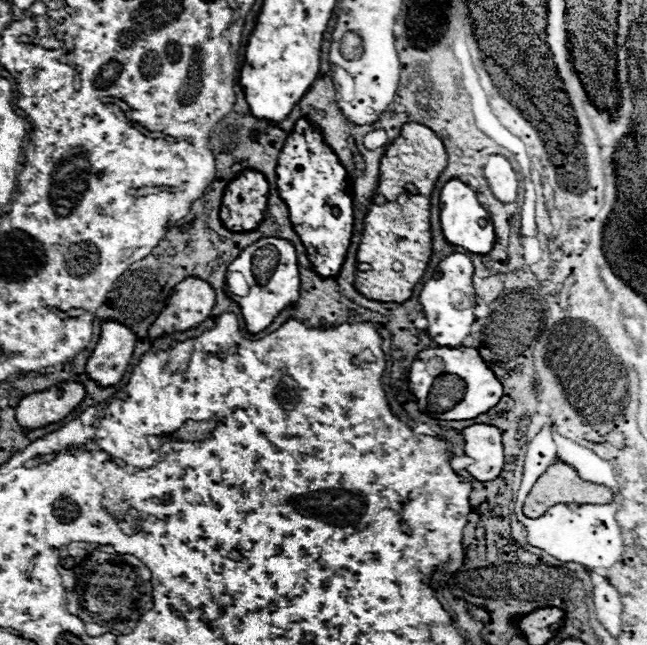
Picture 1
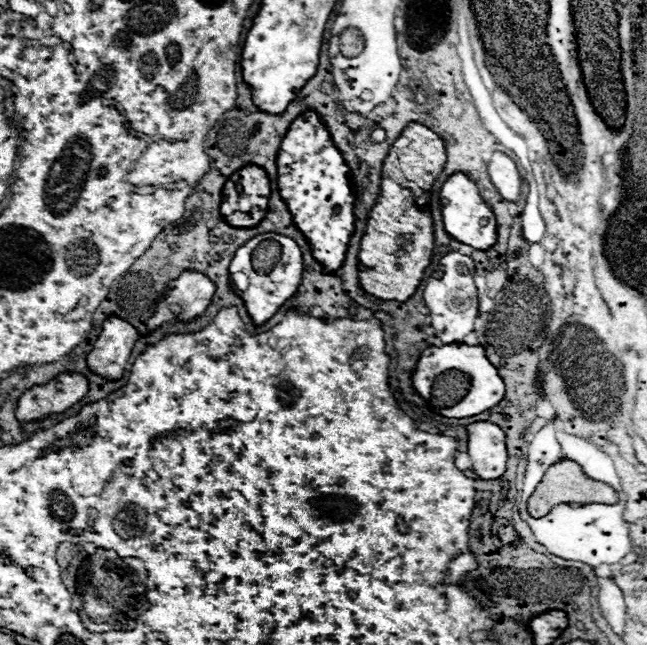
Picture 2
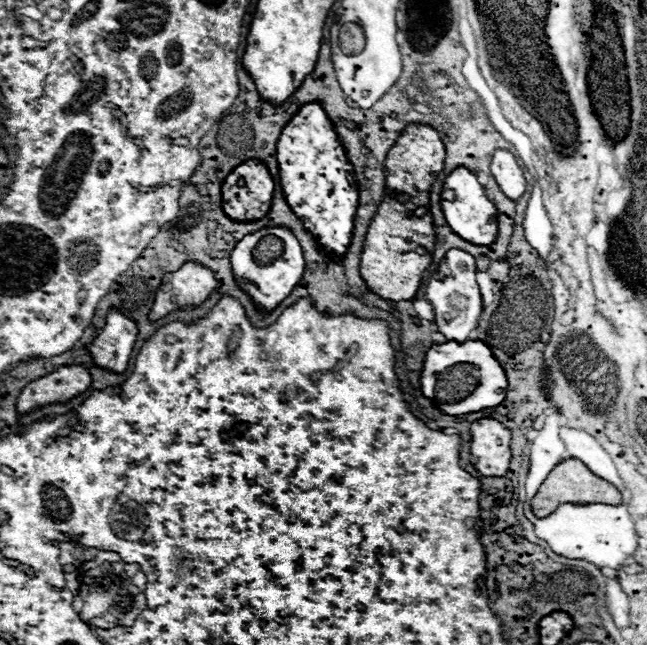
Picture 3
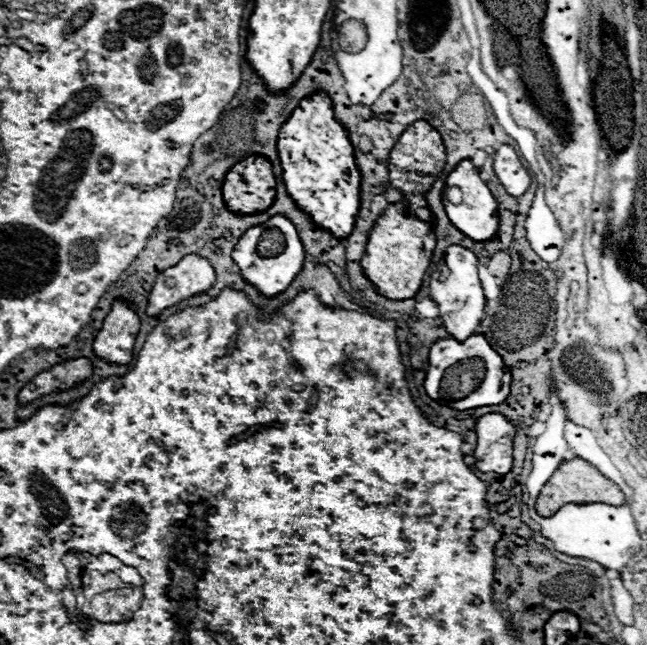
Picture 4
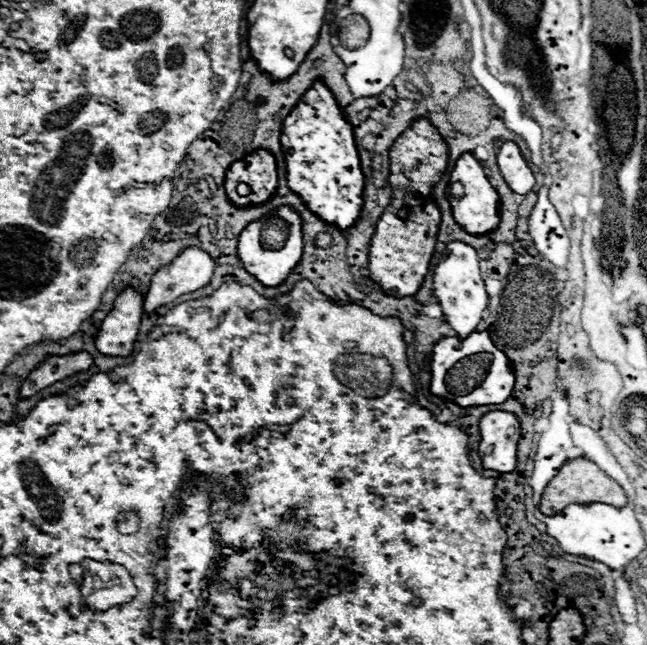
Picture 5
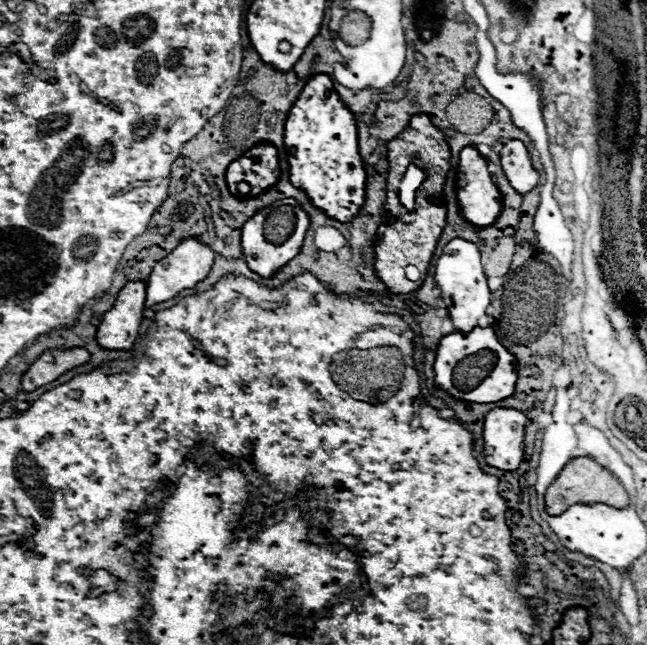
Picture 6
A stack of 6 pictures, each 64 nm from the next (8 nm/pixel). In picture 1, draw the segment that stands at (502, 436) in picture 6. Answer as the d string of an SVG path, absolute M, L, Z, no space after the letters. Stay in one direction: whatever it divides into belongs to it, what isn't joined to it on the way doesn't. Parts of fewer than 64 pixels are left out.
M472 424L464 428L464 454L474 460L466 470L480 482L488 482L500 476L504 468L504 446L502 434L490 424Z

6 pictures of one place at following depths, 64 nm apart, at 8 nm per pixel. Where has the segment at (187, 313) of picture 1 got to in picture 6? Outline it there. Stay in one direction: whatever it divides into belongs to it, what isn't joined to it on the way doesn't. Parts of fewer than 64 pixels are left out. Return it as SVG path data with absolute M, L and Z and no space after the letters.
M186 238L182 240L174 252L170 252L170 256L166 256L166 260L160 260L156 264L156 268L150 274L150 280L146 284L146 308L170 300L174 298L180 290L184 288L194 288L200 280L206 278L206 274L210 272L210 266L214 262L214 252L210 246L198 242L196 238Z

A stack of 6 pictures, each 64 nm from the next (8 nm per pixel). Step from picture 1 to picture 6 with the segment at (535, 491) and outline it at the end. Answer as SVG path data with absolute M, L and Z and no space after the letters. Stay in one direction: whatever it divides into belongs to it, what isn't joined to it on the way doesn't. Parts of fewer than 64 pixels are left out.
M574 458L566 468L562 470L562 476L550 484L546 490L546 512L548 514L562 514L572 504L590 504L590 502L604 502L614 508L626 508L630 506L630 496L626 494L624 486L600 464L596 464L592 458Z

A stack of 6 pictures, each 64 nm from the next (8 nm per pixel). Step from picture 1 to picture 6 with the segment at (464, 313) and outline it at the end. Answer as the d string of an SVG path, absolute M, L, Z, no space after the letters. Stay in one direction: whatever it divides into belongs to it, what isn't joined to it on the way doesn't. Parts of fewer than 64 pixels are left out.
M462 238L450 240L436 262L436 284L442 290L442 298L446 302L446 308L450 312L456 330L464 334L474 330L478 326L478 320L486 314L486 308L490 306L492 298L492 292L486 292L490 288L486 282L486 274L480 262L480 250L476 248L476 244Z

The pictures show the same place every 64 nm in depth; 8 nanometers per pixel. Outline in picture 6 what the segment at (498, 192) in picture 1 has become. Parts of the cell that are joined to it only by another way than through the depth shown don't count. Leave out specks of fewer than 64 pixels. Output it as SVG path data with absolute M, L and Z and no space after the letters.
M508 140L500 150L500 162L512 188L520 194L530 192L538 186L540 172L532 166L528 148L520 140Z

